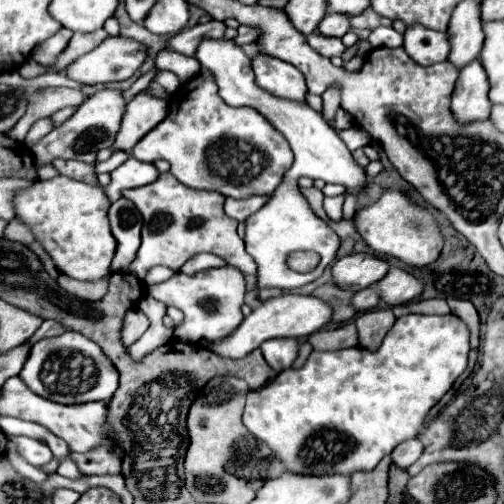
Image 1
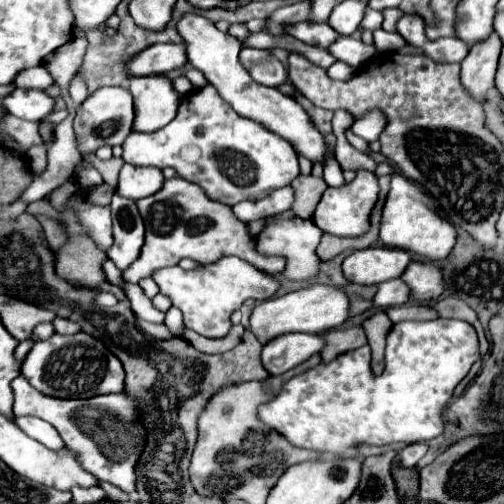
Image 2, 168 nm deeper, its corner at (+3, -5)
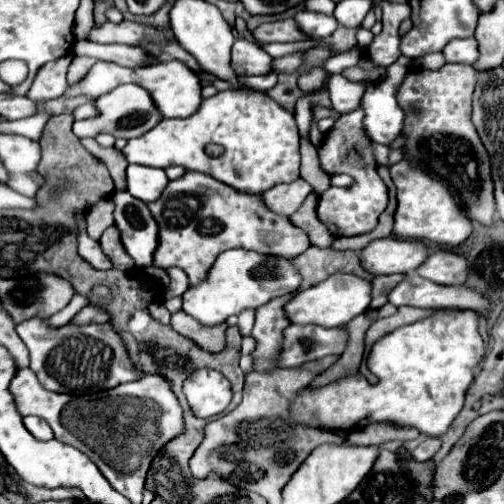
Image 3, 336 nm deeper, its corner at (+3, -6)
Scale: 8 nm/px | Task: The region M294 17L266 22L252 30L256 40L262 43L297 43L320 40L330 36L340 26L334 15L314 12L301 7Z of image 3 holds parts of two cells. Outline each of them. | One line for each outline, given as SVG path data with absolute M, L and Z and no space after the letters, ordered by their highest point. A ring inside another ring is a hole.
M301 7L300 12L294 14L298 28L312 39L320 40L330 36L340 26L334 15L314 12Z
M294 17L266 22L258 26L257 29L252 30L252 33L255 35L256 40L262 43L297 43L312 40L311 36L305 35L305 32L298 28Z

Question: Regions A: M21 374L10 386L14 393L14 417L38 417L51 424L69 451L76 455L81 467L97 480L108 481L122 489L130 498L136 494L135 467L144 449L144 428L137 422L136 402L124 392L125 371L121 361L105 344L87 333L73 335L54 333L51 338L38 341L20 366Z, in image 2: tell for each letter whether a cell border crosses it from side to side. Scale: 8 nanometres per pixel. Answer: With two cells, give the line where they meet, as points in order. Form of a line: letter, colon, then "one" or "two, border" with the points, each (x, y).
A: two, border (20, 375), (40, 392), (57, 398), (89, 398), (98, 394), (123, 392)

